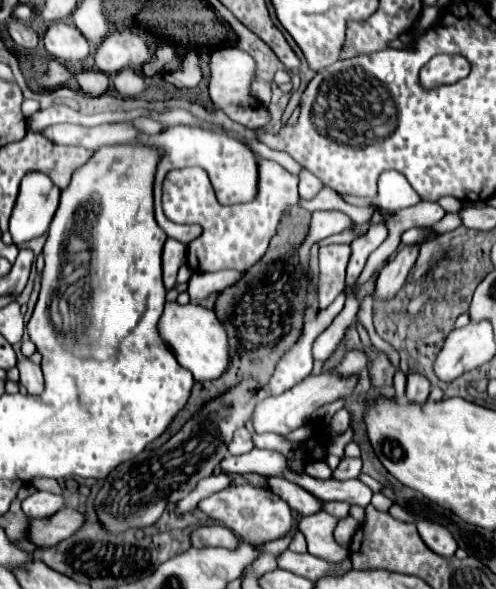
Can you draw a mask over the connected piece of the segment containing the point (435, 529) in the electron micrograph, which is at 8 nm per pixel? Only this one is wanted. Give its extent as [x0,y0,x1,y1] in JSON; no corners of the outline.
[418,521,456,557]

